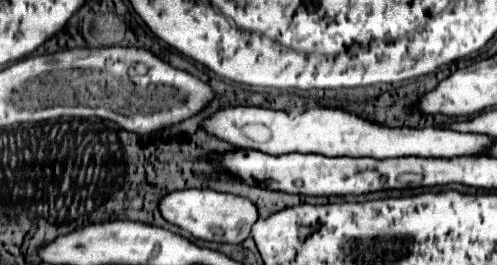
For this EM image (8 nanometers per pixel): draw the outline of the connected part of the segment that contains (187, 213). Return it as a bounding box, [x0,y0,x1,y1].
[160,189,258,245]

